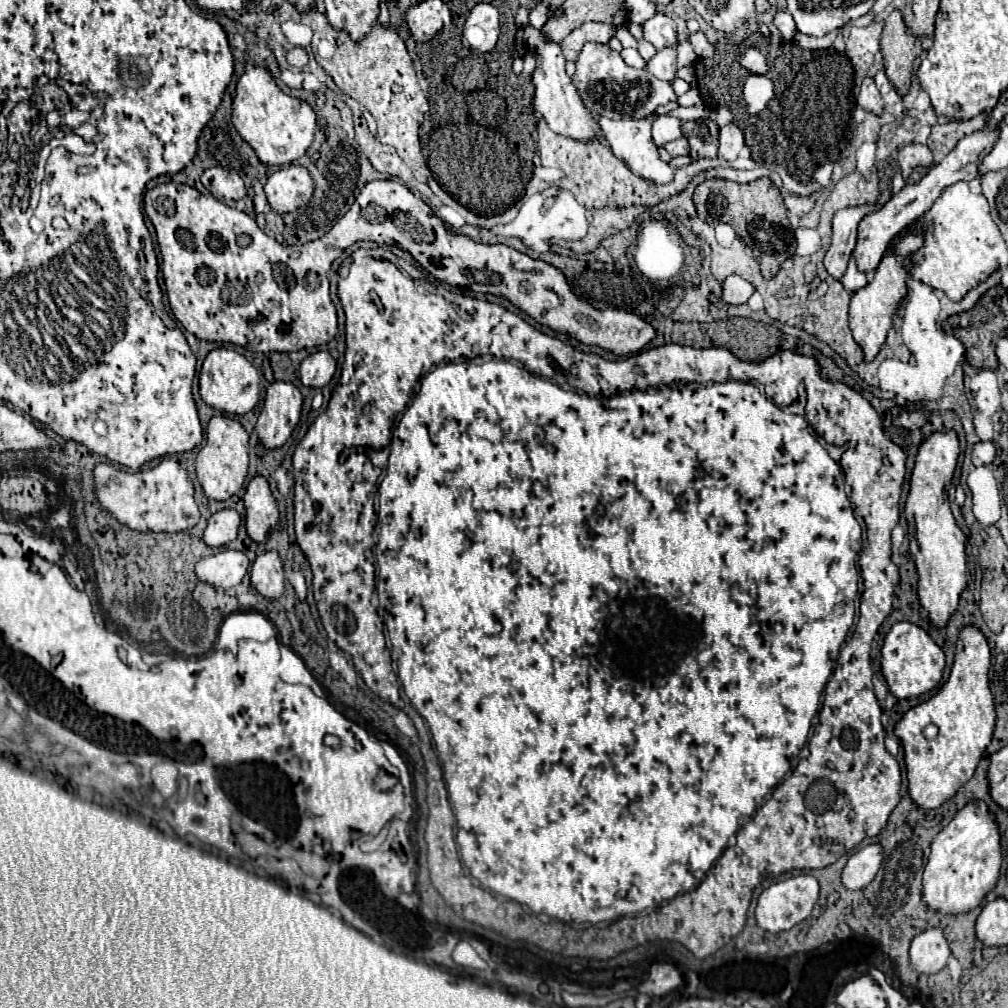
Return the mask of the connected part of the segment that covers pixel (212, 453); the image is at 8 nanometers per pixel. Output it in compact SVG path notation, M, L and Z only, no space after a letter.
M213 416L207 424L207 444L199 450L195 470L197 470L197 480L203 486L207 498L211 500L229 500L235 496L245 482L247 476L247 464L249 464L249 434L245 428L227 416Z

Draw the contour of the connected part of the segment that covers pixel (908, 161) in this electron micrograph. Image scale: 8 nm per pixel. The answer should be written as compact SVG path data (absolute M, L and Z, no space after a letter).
M909 144L909 146L905 146L905 148L899 152L897 162L899 162L901 174L903 174L905 182L907 182L909 176L911 176L911 172L913 172L915 168L919 168L919 166L927 168L927 166L931 166L935 160L933 160L933 154L931 154L931 150L929 150L927 146L923 146L923 144Z

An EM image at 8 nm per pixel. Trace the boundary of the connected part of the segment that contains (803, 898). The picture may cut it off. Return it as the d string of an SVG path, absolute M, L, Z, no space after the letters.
M799 874L799 876L791 876L787 880L775 882L767 890L763 890L759 900L757 900L757 908L755 908L757 924L759 924L759 928L763 928L763 930L767 930L771 934L789 930L795 924L803 922L811 914L817 898L819 898L819 884L809 874Z

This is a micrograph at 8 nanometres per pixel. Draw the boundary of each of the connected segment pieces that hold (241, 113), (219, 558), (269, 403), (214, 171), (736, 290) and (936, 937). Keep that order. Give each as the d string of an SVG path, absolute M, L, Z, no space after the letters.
M253 66L239 78L233 96L233 126L239 136L255 150L263 164L293 164L299 160L313 142L315 134L315 112L313 108L297 98L283 94L267 68Z
M221 550L209 558L203 558L195 566L195 576L215 588L233 588L249 572L249 558L237 550Z
M273 382L267 388L265 406L255 432L265 448L281 448L301 418L303 396L291 382Z
M219 166L205 170L205 174L201 176L201 184L203 184L213 196L219 196L219 198L231 200L231 202L235 202L235 200L239 200L239 198L243 198L243 196L247 194L241 176L235 174L235 172L223 170L223 168L219 168Z
M727 276L723 282L723 300L731 306L745 304L753 292L755 288L741 276Z
M939 928L925 930L911 940L909 962L917 974L937 974L947 966L949 956L949 944L943 936L943 930Z

